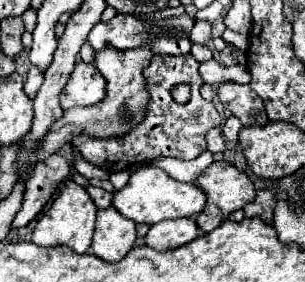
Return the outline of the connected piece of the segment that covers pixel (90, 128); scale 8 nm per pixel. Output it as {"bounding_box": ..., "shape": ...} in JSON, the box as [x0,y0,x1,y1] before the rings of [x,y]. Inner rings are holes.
{"bounding_box":[29,48,153,166],"shape":[[[105,48],[105,52],[97,52],[95,54],[95,66],[105,76],[107,86],[109,86],[105,100],[101,104],[95,104],[95,106],[67,110],[49,128],[49,132],[41,140],[41,152],[37,152],[37,156],[33,156],[33,160],[29,160],[29,164],[33,166],[35,162],[43,160],[47,154],[59,152],[79,132],[89,134],[89,136],[97,136],[97,138],[111,138],[111,136],[121,136],[121,134],[129,132],[129,128],[137,126],[145,116],[145,104],[149,100],[149,94],[145,90],[145,80],[143,80],[141,72],[143,72],[145,64],[149,64],[151,56],[153,54],[149,52],[149,48],[135,48],[135,50]]]}

